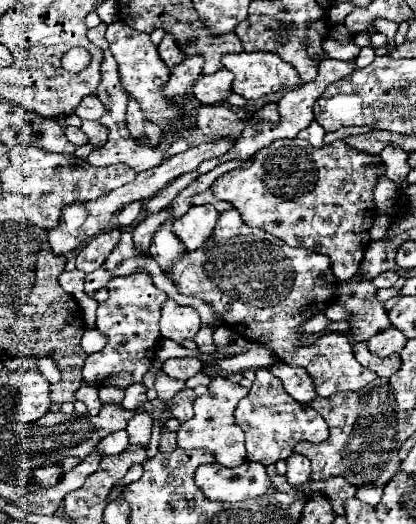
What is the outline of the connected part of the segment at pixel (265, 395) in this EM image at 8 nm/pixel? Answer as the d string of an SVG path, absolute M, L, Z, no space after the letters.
M256 370L256 380L248 396L236 408L236 420L246 434L248 460L260 464L276 464L292 454L292 448L300 440L322 442L328 436L328 426L324 418L308 404L298 404L282 386L280 378L272 376L268 370Z

